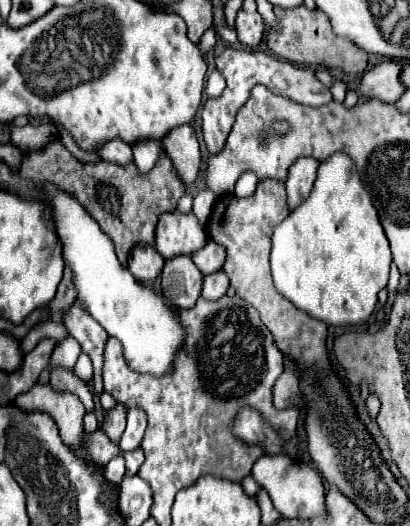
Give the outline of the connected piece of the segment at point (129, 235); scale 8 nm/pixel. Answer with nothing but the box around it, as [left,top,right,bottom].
[20,141,184,263]

